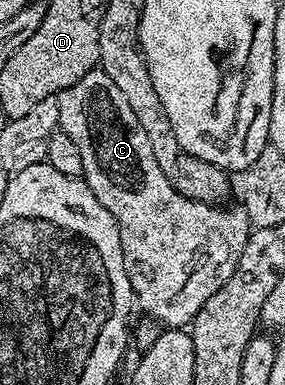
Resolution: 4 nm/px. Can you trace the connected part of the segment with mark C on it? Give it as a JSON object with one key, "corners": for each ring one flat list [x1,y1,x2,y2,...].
{"corners":[[96,66,77,78,77,82,59,93,57,99,59,128,69,134,69,138,77,142,77,150,81,150,82,179,86,180,101,206,109,210,109,214,115,213,115,204,123,204,123,208,119,208,119,212,123,212,123,224,127,224,127,216,131,216,131,220,139,220,139,236,131,236,131,256,123,256,138,307,140,304,148,317,158,320,164,326,190,325,197,310,201,310,201,306,205,306,205,302,217,294,222,284,229,282,247,237,253,231,251,219,242,207,202,204,185,198,178,192,164,165,153,158,149,138,137,122,133,110,129,110,125,94,117,90,113,78,109,78,109,74,105,74,102,68]]}

